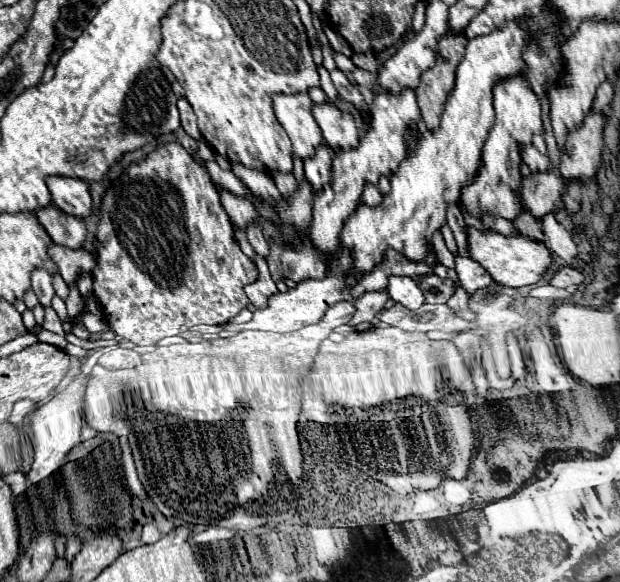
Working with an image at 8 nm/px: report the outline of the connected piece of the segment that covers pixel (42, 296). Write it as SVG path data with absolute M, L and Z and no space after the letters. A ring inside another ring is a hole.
M34 269L32 275L30 275L30 279L32 279L32 291L36 293L38 301L40 301L44 307L48 307L50 301L52 301L52 297L54 297L50 273L44 271L44 269Z

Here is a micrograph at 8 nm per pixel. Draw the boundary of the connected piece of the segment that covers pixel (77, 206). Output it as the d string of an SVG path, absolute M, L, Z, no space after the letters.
M52 177L52 179L46 179L46 183L52 195L52 205L56 205L60 211L74 215L74 217L90 215L92 199L90 199L86 181Z

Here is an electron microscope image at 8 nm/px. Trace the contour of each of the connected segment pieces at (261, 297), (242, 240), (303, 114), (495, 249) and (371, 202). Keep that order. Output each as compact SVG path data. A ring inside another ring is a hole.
M256 255L256 267L260 271L260 277L256 283L244 287L244 291L254 307L266 307L266 299L278 293L278 289L276 289L276 283L270 279L270 271L262 255Z
M236 229L236 231L234 231L234 235L236 235L236 241L238 241L240 249L242 249L242 251L244 251L244 253L246 253L246 255L248 255L252 261L254 261L254 255L256 255L256 253L254 253L252 245L248 243L248 239L246 239L246 233L244 233L242 229Z
M306 93L296 95L274 95L272 107L274 115L288 133L292 141L292 151L300 159L308 159L314 155L314 149L322 145L322 133L310 113L312 101Z
M466 227L466 239L468 239L468 257L476 259L484 271L488 271L500 287L524 287L534 285L540 281L542 273L550 265L550 251L536 241L530 241L520 235L504 237L494 231L478 231L474 227Z
M366 183L364 193L362 193L362 201L364 201L364 203L368 203L368 207L376 207L376 203L380 203L380 199L382 199L380 191L378 191L374 185Z

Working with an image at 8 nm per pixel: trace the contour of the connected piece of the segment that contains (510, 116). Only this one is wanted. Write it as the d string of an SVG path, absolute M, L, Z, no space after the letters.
M516 75L512 79L504 79L496 83L494 87L494 127L484 143L482 149L482 173L470 181L468 187L462 189L460 203L472 213L474 217L478 215L496 215L504 219L514 219L520 215L522 205L520 199L516 197L516 191L520 187L520 153L518 147L526 145L532 141L536 133L542 133L542 117L540 117L540 97L528 87L528 79L524 75Z

